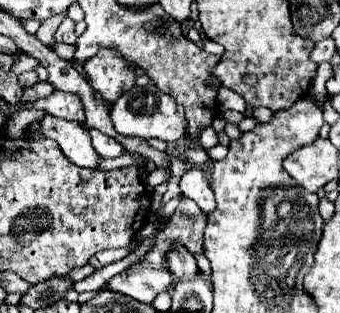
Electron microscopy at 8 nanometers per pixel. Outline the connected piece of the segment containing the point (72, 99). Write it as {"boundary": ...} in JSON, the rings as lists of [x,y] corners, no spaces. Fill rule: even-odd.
{"boundary":[[[53,92],[49,98],[41,98],[37,102],[27,102],[23,106],[47,110],[49,114],[53,114],[57,118],[85,122],[85,112],[81,108],[81,100],[77,100],[77,96],[69,96],[67,92]]]}

